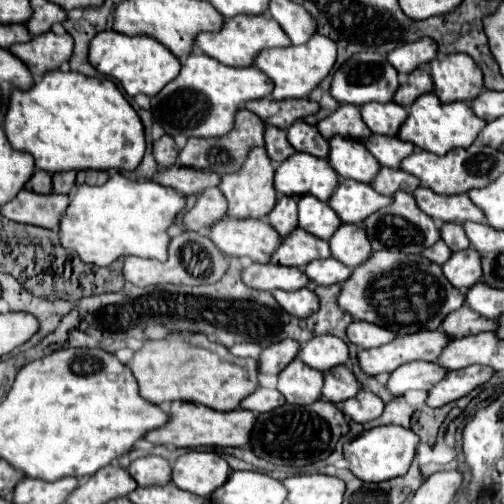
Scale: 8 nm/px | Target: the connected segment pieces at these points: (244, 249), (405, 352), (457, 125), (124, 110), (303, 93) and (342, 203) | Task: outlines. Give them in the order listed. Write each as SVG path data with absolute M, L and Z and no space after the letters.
M224 217L208 227L208 237L220 251L230 257L248 257L254 263L268 263L272 251L280 245L280 235L264 219L232 219Z
M442 331L402 335L382 347L358 351L358 363L366 375L390 373L410 361L434 361L446 343L448 337Z
M424 93L410 105L408 117L402 123L398 137L414 143L416 147L420 147L424 151L430 151L436 155L446 155L450 149L470 147L476 141L476 135L480 133L480 129L484 125L486 125L484 119L476 117L466 101L440 103L440 99L434 93Z
M46 71L30 89L10 93L4 133L14 149L28 151L38 169L58 173L66 169L136 169L146 141L144 127L132 105L110 79L96 79L76 71Z
M314 33L304 45L264 49L254 57L254 65L274 81L272 97L278 101L290 97L308 97L310 91L330 73L334 61L336 61L336 43L332 43L332 39L320 33Z
M338 179L338 187L334 189L332 197L328 199L328 205L336 211L336 215L344 223L358 223L358 225L362 223L362 219L366 219L368 215L372 215L374 211L378 211L390 203L392 203L392 197L380 195L368 183L356 183L354 179Z

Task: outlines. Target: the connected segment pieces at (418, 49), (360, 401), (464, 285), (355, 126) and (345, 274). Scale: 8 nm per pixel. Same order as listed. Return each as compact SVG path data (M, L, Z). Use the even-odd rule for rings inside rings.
M422 37L416 43L406 43L402 47L396 47L396 51L388 53L388 63L396 67L398 73L414 71L420 63L428 63L436 57L438 45L430 37Z
M358 391L358 395L348 399L348 401L344 401L340 405L340 409L352 421L368 423L368 421L372 421L372 419L382 415L384 401L380 397L376 397L374 393L370 393L370 391Z
M468 247L464 251L454 253L444 265L442 271L446 279L460 291L472 287L480 277L482 277L482 267L480 267L480 255L476 249Z
M340 105L332 115L318 121L316 129L324 135L324 139L330 139L332 135L342 135L364 141L372 135L372 131L362 121L360 109L356 105Z
M328 257L328 259L314 259L312 263L308 263L304 267L304 273L316 285L334 285L334 283L346 281L350 277L352 269L348 269L346 265L342 265L336 259Z

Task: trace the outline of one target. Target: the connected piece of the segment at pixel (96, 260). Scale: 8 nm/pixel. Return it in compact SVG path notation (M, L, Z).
M122 173L112 175L104 185L76 185L76 191L70 195L70 205L64 211L60 219L60 245L64 249L70 249L80 255L84 263L90 265L110 265L112 261L128 255L146 257L146 259L158 259L164 261L168 257L168 233L166 229L172 225L176 213L184 207L184 195L176 193L174 189L168 189L164 185L158 185L154 181L132 181L124 177Z

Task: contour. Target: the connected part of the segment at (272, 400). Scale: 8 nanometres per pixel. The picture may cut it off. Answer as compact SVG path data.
M258 387L252 395L248 395L244 401L240 401L240 409L248 409L248 411L254 411L254 415L258 415L258 413L272 411L272 409L280 407L282 403L284 403L284 397L280 395L278 389Z

